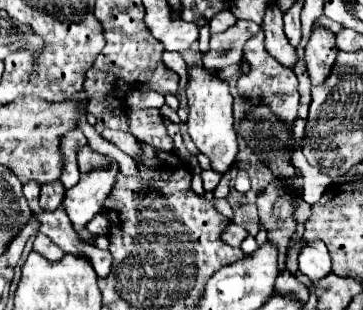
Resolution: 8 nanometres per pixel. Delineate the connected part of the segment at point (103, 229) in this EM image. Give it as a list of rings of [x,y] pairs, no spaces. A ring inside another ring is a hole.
[[[99,212],[93,217],[92,221],[88,223],[87,228],[96,236],[106,235],[109,233],[110,222],[104,213]]]

